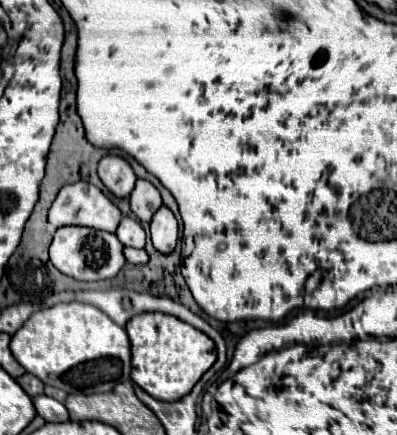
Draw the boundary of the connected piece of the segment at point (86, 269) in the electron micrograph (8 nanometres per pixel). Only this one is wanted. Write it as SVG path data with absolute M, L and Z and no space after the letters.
M62 227L54 233L52 245L50 245L50 261L54 267L78 281L102 281L112 279L126 263L122 255L122 247L118 243L118 237L114 233L104 231L90 231L88 227Z

